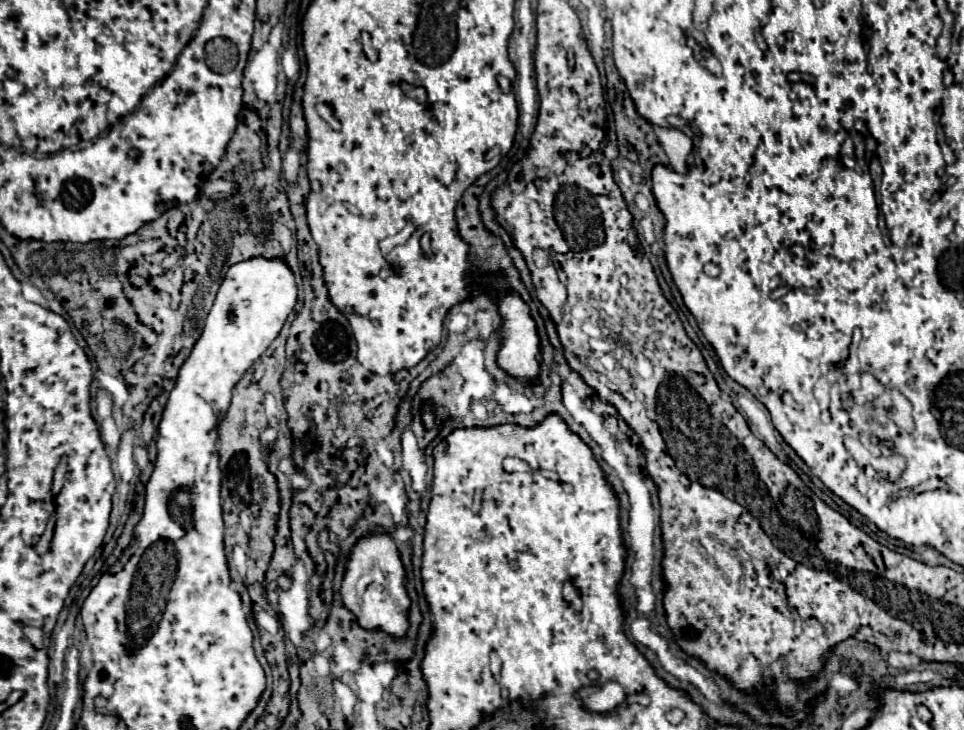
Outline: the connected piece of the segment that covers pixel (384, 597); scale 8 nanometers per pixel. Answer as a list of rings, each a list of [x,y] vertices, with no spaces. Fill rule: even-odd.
[[[374,530],[372,536],[358,540],[358,544],[352,548],[348,566],[346,566],[346,576],[342,582],[342,600],[344,606],[358,618],[360,626],[372,630],[372,628],[382,628],[384,632],[392,636],[404,636],[408,628],[408,608],[410,608],[410,598],[404,586],[404,566],[400,560],[400,552],[392,540],[390,534],[384,534],[380,530]],[[378,566],[382,574],[382,582],[370,582],[364,592],[358,592],[358,582],[362,576],[370,574],[372,568]]]

